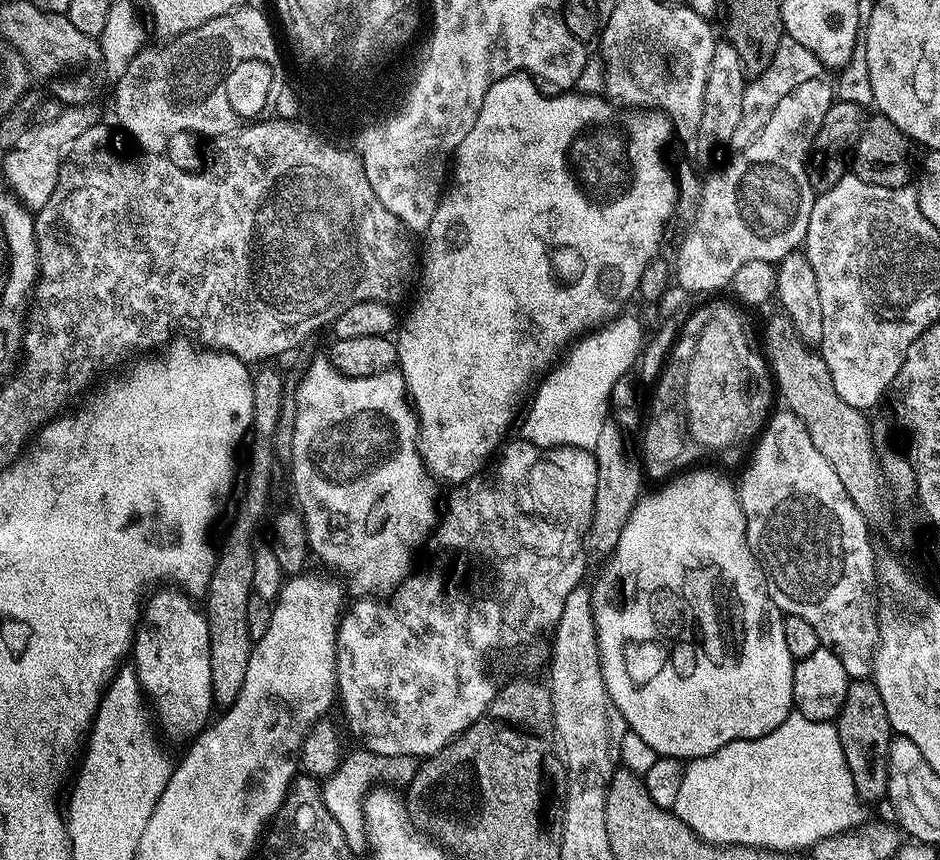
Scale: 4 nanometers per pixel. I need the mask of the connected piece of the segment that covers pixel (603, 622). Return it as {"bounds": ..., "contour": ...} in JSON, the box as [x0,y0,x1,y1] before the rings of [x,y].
{"bounds":[594,466,794,762],"contour":[[[704,466],[681,471],[671,477],[657,492],[641,495],[618,540],[612,566],[604,581],[594,594],[596,606],[596,633],[600,647],[602,672],[606,688],[614,706],[622,710],[622,718],[638,738],[654,746],[657,757],[672,756],[675,760],[687,762],[722,750],[735,740],[756,740],[774,731],[793,711],[792,687],[794,686],[794,661],[786,646],[786,633],[782,631],[785,615],[772,600],[768,592],[768,578],[764,568],[750,550],[746,534],[746,514],[740,505],[737,485],[732,484],[720,472],[711,472]]]}

